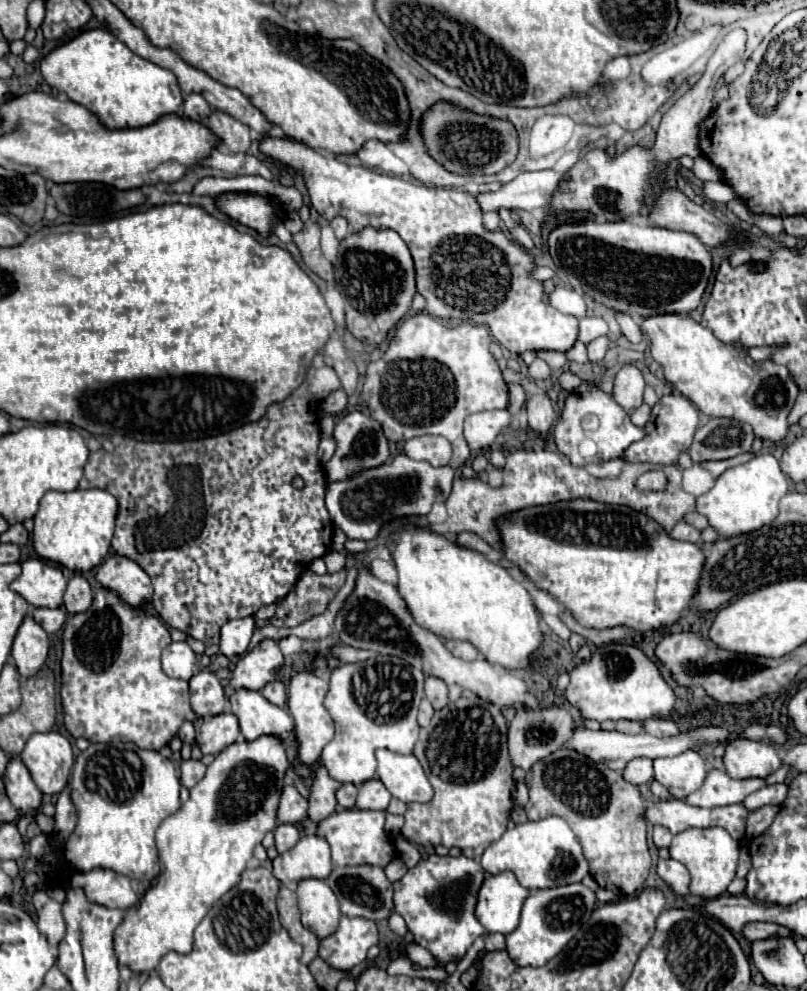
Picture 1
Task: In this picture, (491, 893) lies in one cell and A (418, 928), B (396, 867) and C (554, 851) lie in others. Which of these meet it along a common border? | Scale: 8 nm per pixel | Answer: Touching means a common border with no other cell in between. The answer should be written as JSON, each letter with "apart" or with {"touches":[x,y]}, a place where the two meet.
{"A":{"touches":[476,904]},"B":"apart","C":{"touches":[514,875]}}

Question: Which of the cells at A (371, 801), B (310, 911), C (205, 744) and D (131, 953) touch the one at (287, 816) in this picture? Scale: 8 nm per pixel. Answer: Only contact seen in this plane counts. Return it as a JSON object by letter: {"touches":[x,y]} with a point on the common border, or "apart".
{"A":"apart","B":"apart","C":"apart","D":{"touches":[278,805]}}

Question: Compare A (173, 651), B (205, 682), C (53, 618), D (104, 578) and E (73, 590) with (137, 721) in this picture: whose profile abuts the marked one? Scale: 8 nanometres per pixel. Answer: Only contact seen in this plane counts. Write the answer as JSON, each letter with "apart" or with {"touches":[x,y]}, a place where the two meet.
{"A":{"touches":[162,668]},"B":{"touches":[190,702]},"C":{"touches":[63,624]},"D":{"touches":[118,596]},"E":{"touches":[88,608]}}

